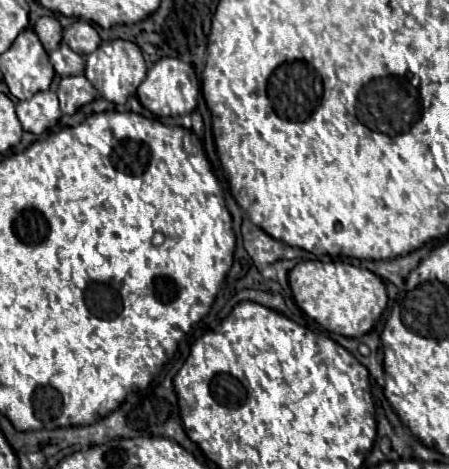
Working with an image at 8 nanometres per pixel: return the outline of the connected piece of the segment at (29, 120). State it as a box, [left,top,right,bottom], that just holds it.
[16,91,62,135]

